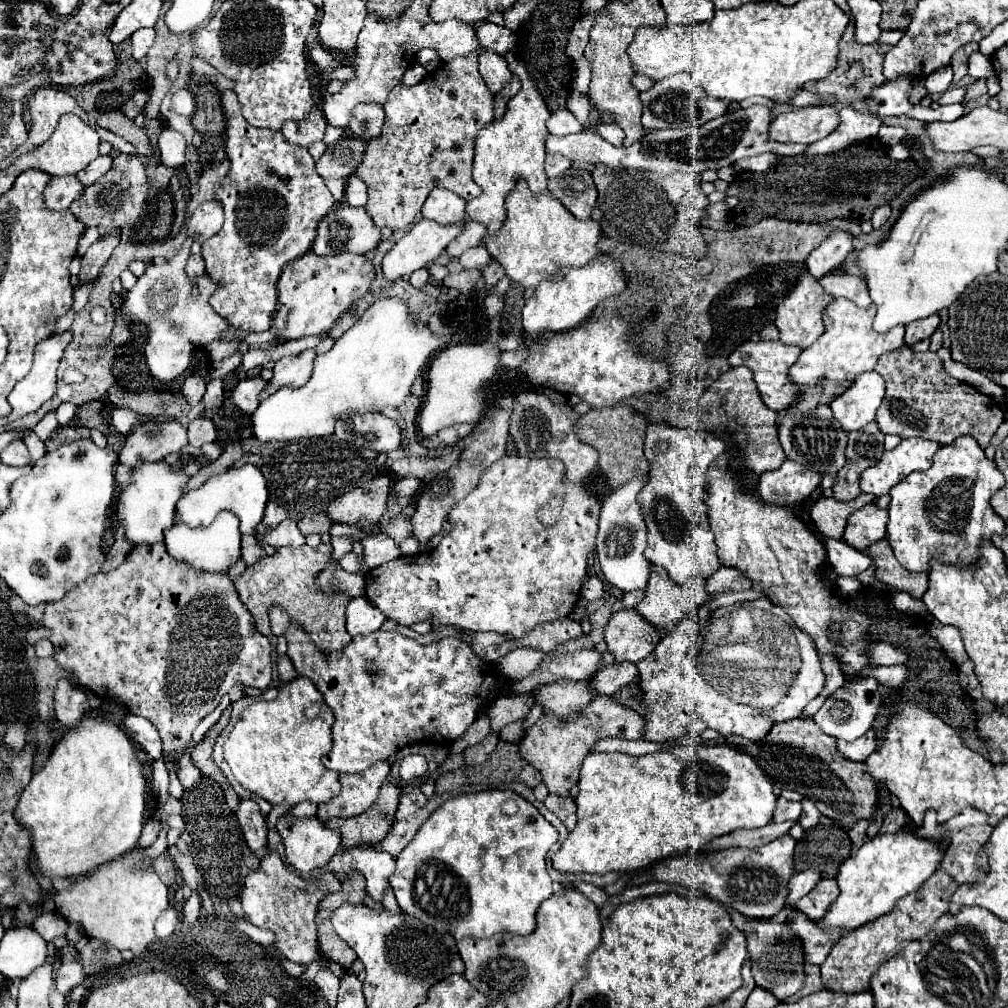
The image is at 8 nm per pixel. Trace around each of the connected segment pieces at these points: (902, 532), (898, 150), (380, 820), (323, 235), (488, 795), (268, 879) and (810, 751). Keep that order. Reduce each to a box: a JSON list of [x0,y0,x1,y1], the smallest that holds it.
[[888,436,1006,572],[887,143,910,161],[326,782,402,846],[312,204,380,256],[390,790,558,940],[240,848,340,966],[718,718,876,826]]

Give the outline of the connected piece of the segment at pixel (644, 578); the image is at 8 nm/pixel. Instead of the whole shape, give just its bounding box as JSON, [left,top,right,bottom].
[596,474,650,592]

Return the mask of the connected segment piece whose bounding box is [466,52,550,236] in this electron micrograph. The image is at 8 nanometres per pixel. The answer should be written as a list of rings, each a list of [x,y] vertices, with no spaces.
[[[512,52],[504,56],[509,69],[518,76],[521,88],[508,102],[506,114],[500,120],[492,120],[486,124],[476,136],[476,154],[474,154],[474,170],[472,178],[482,188],[482,194],[466,204],[466,216],[470,220],[482,222],[488,228],[488,234],[498,232],[504,222],[504,198],[514,188],[516,180],[524,178],[534,194],[542,194],[546,190],[546,172],[544,172],[544,158],[546,158],[546,120],[550,118],[550,110],[536,83],[528,74],[524,63],[517,60]]]

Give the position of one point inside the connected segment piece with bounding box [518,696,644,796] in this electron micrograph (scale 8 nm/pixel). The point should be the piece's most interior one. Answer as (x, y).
(556, 748)

